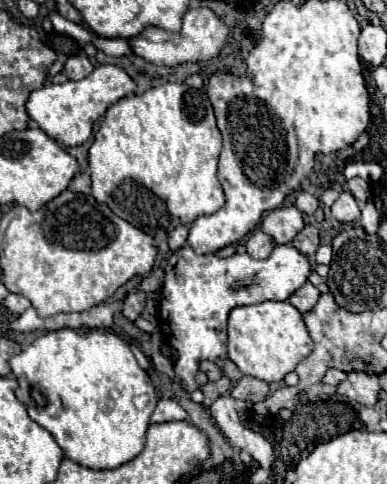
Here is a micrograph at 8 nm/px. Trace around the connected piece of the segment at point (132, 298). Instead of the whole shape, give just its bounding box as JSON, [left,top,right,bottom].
[122,291,146,321]

